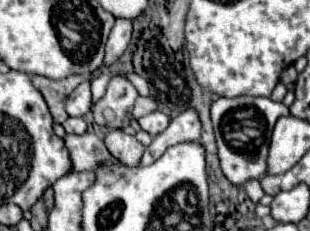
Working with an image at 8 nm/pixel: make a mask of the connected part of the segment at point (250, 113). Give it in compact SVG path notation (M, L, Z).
M263 96L219 98L211 104L211 120L215 128L215 138L217 138L221 170L233 184L241 186L247 178L265 176L271 130L281 116L289 116L289 108L283 102L275 102Z

